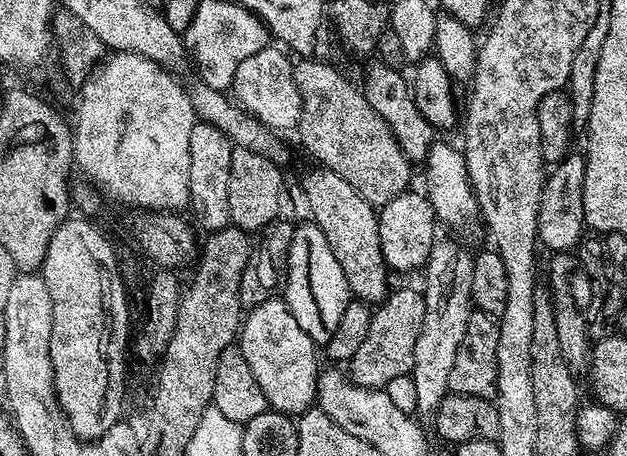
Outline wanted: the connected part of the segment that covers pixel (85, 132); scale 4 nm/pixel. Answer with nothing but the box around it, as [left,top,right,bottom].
[73,51,197,211]

